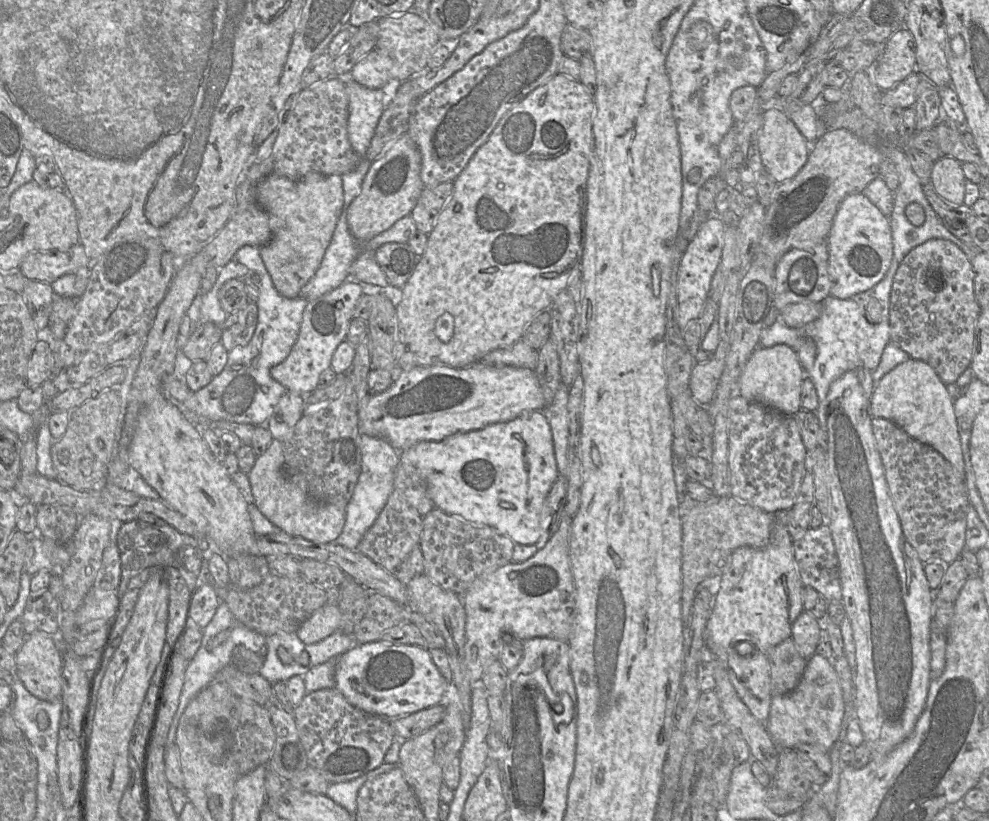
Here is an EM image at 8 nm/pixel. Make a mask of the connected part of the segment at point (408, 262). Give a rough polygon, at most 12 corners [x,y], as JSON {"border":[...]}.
{"border":[[385,243],[375,259],[390,286],[403,289],[416,267],[407,243]]}

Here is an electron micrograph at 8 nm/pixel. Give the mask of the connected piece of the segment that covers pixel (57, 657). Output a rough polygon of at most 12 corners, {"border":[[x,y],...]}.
{"border":[[28,635],[14,674],[36,698],[60,699],[62,655]]}

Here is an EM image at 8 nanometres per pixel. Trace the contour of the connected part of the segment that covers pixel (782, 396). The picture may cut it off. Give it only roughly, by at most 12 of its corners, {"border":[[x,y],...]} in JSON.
{"border":[[758,346],[737,393],[784,414],[801,409],[795,350]]}

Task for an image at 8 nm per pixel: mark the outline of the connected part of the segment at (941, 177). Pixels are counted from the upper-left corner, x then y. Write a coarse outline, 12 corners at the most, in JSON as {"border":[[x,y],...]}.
{"border":[[951,156],[934,162],[930,183],[951,205],[964,200],[966,179]]}

